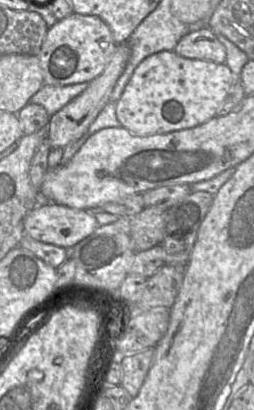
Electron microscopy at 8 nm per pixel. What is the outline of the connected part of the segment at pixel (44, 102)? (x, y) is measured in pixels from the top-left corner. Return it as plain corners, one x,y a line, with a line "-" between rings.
89,82
70,85
49,85
44,83
39,91
30,98
29,103
41,105
52,116
80,95
88,84

